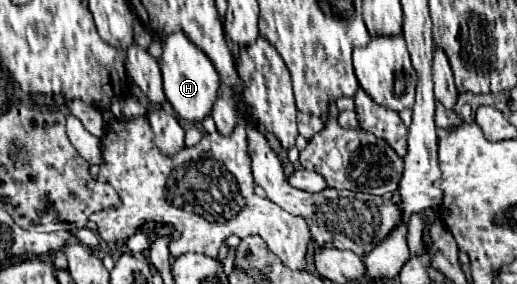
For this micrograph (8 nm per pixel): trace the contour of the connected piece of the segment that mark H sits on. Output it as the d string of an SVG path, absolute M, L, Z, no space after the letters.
M181 30L165 36L161 46L163 46L163 52L161 52L159 64L161 64L161 74L163 74L165 98L183 120L201 122L211 112L213 100L219 90L219 74L213 62Z

